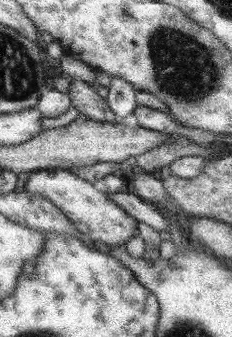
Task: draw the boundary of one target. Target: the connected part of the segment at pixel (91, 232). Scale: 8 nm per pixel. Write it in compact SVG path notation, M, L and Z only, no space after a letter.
M51 168L30 172L24 181L24 190L32 195L47 197L70 218L75 230L110 248L124 246L132 235L139 233L139 221L112 200L101 185L80 179L71 170Z

